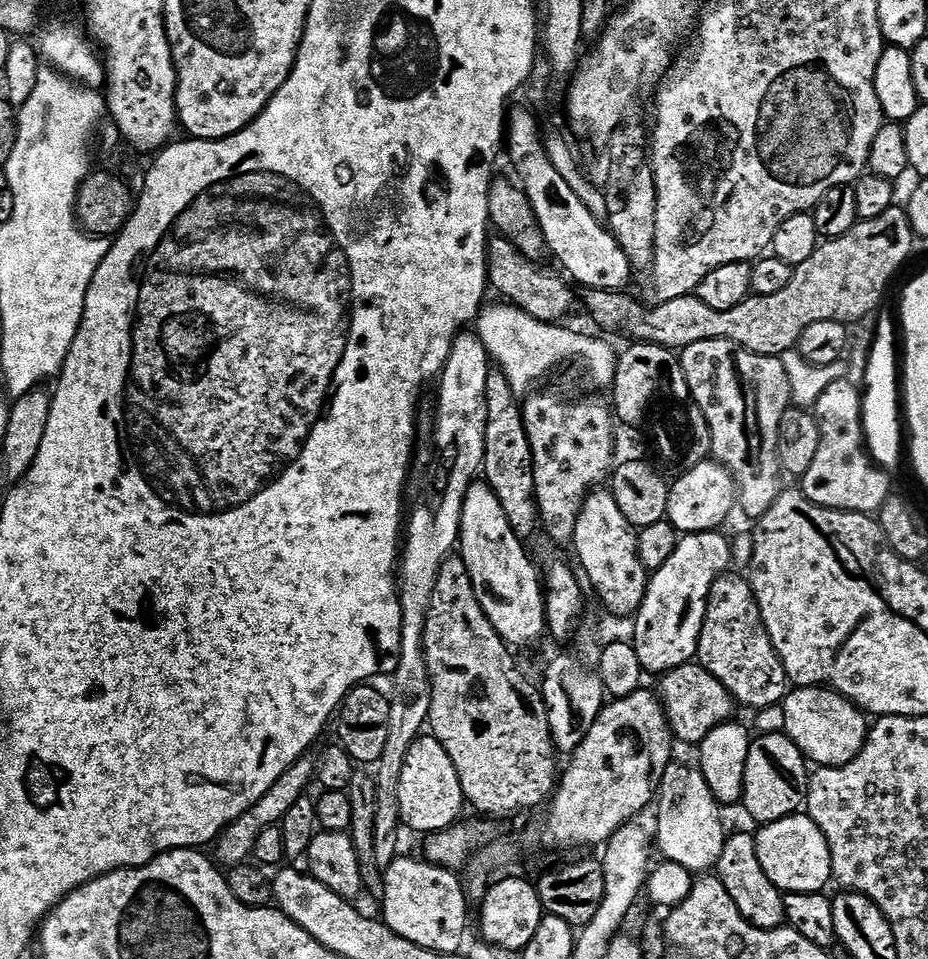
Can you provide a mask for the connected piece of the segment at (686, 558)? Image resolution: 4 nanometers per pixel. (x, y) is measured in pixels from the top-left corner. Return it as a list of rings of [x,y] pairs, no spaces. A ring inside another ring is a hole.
[[[723,531],[690,532],[677,539],[675,550],[658,571],[651,573],[643,602],[634,616],[634,638],[631,639],[638,662],[645,673],[660,676],[693,661],[699,653],[701,628],[704,625],[705,611],[708,609],[708,596],[713,582],[727,573],[732,558],[732,548]]]

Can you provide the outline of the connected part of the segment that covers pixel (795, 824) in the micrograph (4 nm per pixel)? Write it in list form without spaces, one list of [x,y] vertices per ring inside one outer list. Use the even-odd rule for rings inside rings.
[[[795,812],[774,823],[765,824],[755,833],[755,838],[759,865],[781,893],[821,893],[827,889],[828,882],[831,883],[832,855],[829,844],[821,828],[807,813]]]

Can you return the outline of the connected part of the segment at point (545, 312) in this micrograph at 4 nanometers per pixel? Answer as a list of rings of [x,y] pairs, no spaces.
[[[497,239],[488,241],[488,279],[491,287],[497,288],[509,305],[516,305],[538,320],[563,321],[563,316],[572,308],[573,285],[563,275],[555,276],[554,273],[539,268],[535,264],[537,261],[531,256],[524,256],[510,239]]]

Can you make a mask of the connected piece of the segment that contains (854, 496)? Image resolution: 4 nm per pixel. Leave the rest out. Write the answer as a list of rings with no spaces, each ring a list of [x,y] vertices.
[[[845,378],[832,382],[815,402],[814,415],[820,431],[820,441],[814,462],[810,462],[810,470],[806,470],[802,478],[802,491],[806,499],[820,507],[876,514],[890,497],[890,476],[865,451],[861,422],[862,392],[850,381],[851,379]]]

